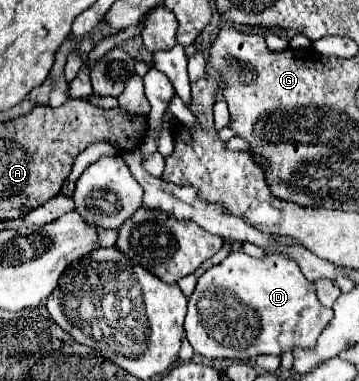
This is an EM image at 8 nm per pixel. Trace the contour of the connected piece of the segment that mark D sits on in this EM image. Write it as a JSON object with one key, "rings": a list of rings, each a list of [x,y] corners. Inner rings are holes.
{"rings":[[[231,251],[225,261],[221,261],[221,263],[215,265],[215,267],[211,267],[209,271],[205,271],[205,273],[199,277],[197,287],[195,287],[195,291],[193,291],[191,299],[189,299],[189,311],[187,311],[187,317],[185,317],[185,337],[187,337],[187,341],[191,343],[193,351],[195,351],[197,355],[207,357],[207,359],[217,359],[217,357],[221,357],[221,359],[249,359],[249,357],[257,357],[257,355],[283,355],[285,351],[295,349],[295,347],[303,347],[303,349],[305,349],[305,347],[307,347],[307,349],[315,347],[315,341],[317,341],[319,333],[329,325],[331,317],[333,317],[333,311],[327,309],[327,307],[323,307],[323,305],[319,303],[319,299],[317,299],[317,295],[315,295],[313,283],[309,283],[309,281],[303,277],[303,273],[301,273],[301,269],[299,269],[299,265],[297,265],[295,261],[291,261],[291,259],[283,257],[283,255],[265,255],[263,259],[253,259],[253,257],[245,255],[243,251]]]}

